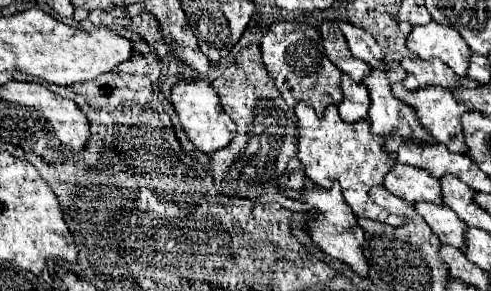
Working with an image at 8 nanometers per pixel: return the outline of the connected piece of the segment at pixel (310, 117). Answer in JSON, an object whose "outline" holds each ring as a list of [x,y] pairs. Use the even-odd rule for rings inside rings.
{"outline":[[[298,103],[296,115],[298,115],[298,129],[300,129],[298,159],[304,165],[306,177],[310,177],[322,189],[330,189],[332,183],[338,181],[342,187],[344,201],[350,205],[356,217],[384,221],[394,227],[404,225],[402,217],[384,211],[368,195],[368,191],[374,185],[382,185],[384,175],[396,165],[396,154],[388,154],[384,151],[384,139],[376,139],[376,135],[372,135],[370,125],[366,121],[352,123],[352,125],[342,123],[336,105],[328,107],[322,113],[322,117],[318,117],[312,107],[308,107],[306,103]]]}

